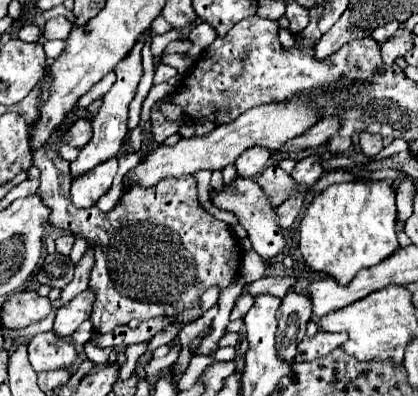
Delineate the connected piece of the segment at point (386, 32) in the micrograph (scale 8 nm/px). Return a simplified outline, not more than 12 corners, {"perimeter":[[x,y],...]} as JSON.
{"perimeter":[[388,23],[372,31],[378,43],[388,41],[400,25]]}

